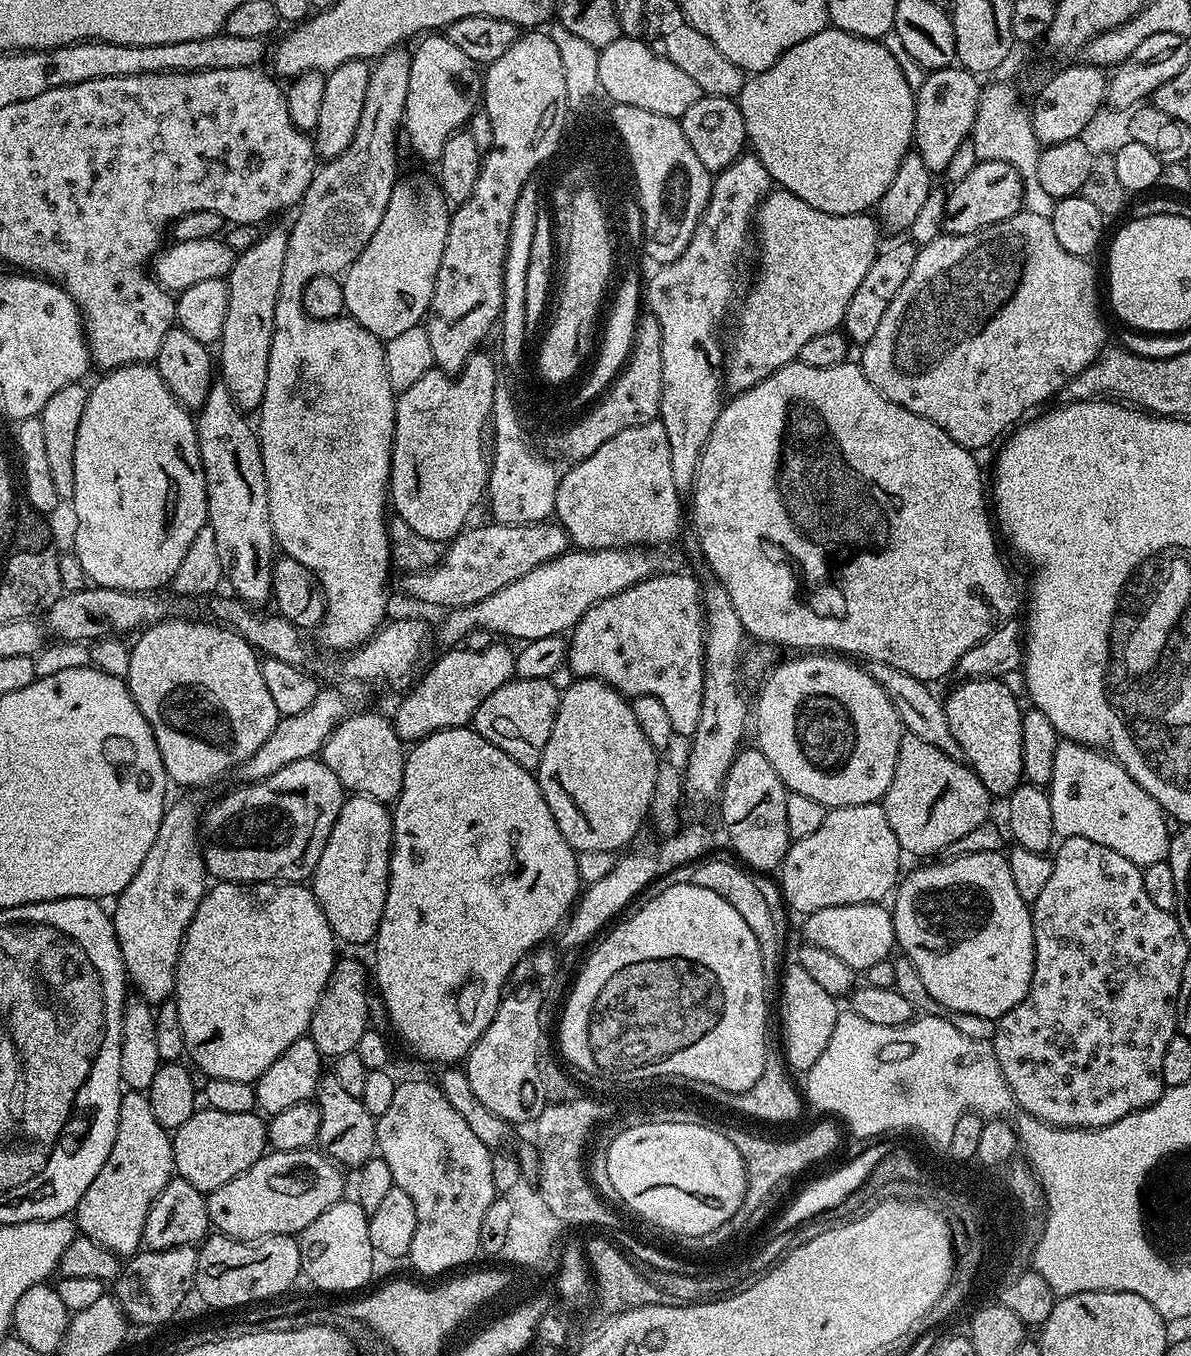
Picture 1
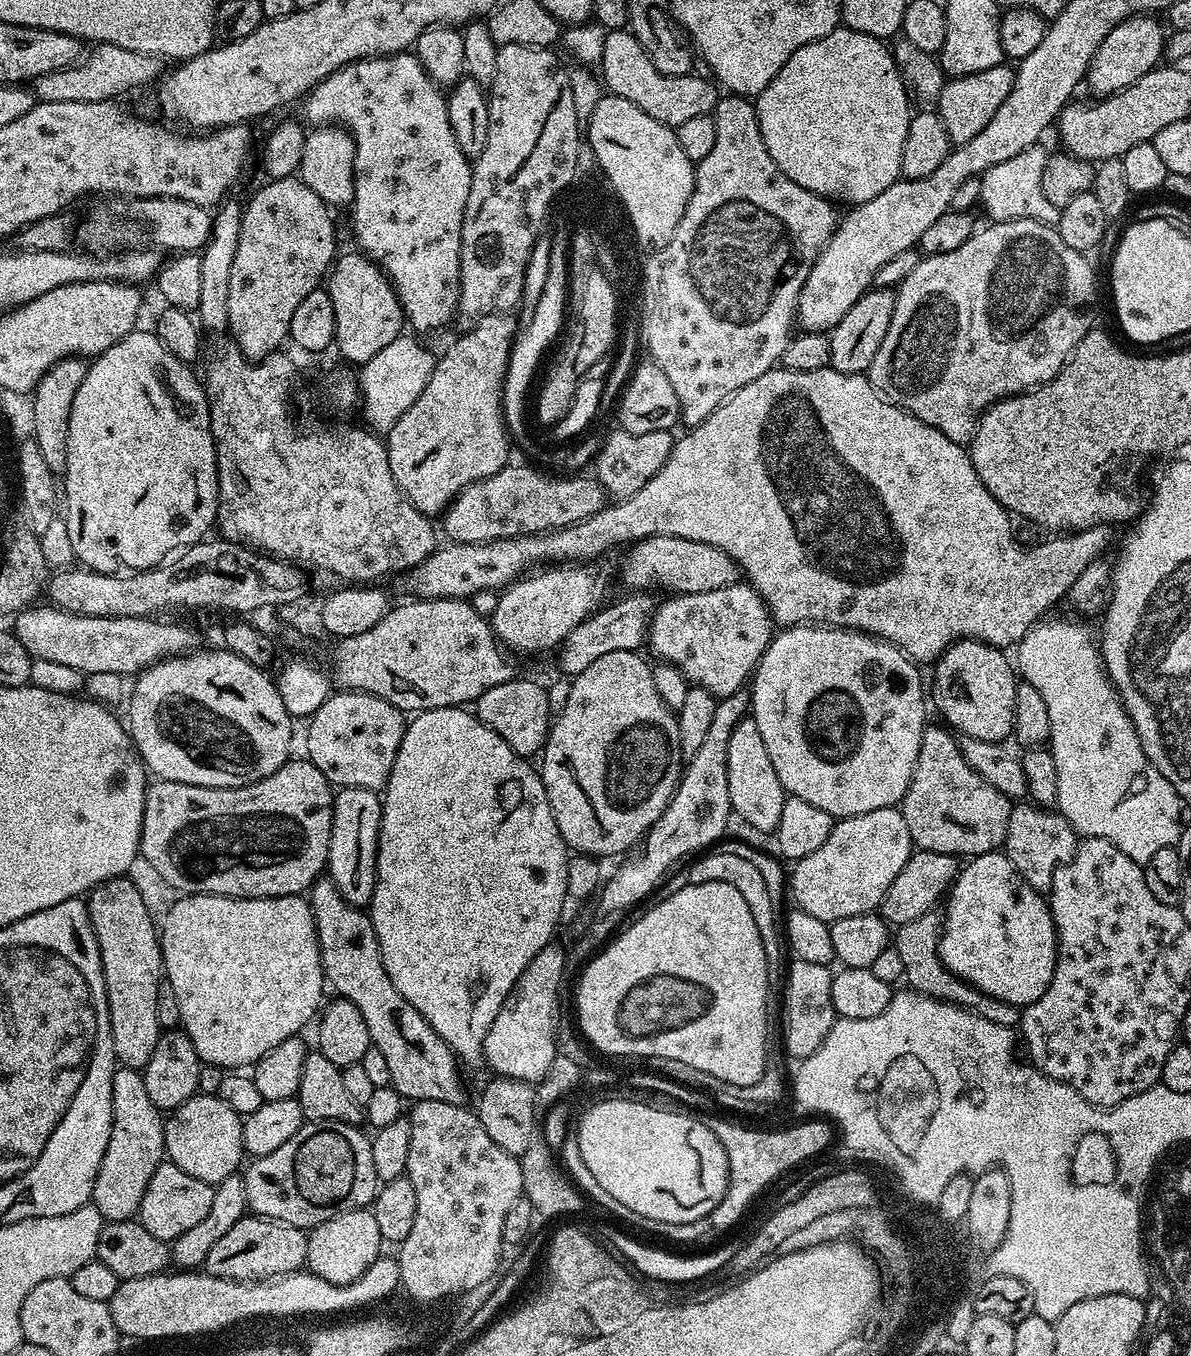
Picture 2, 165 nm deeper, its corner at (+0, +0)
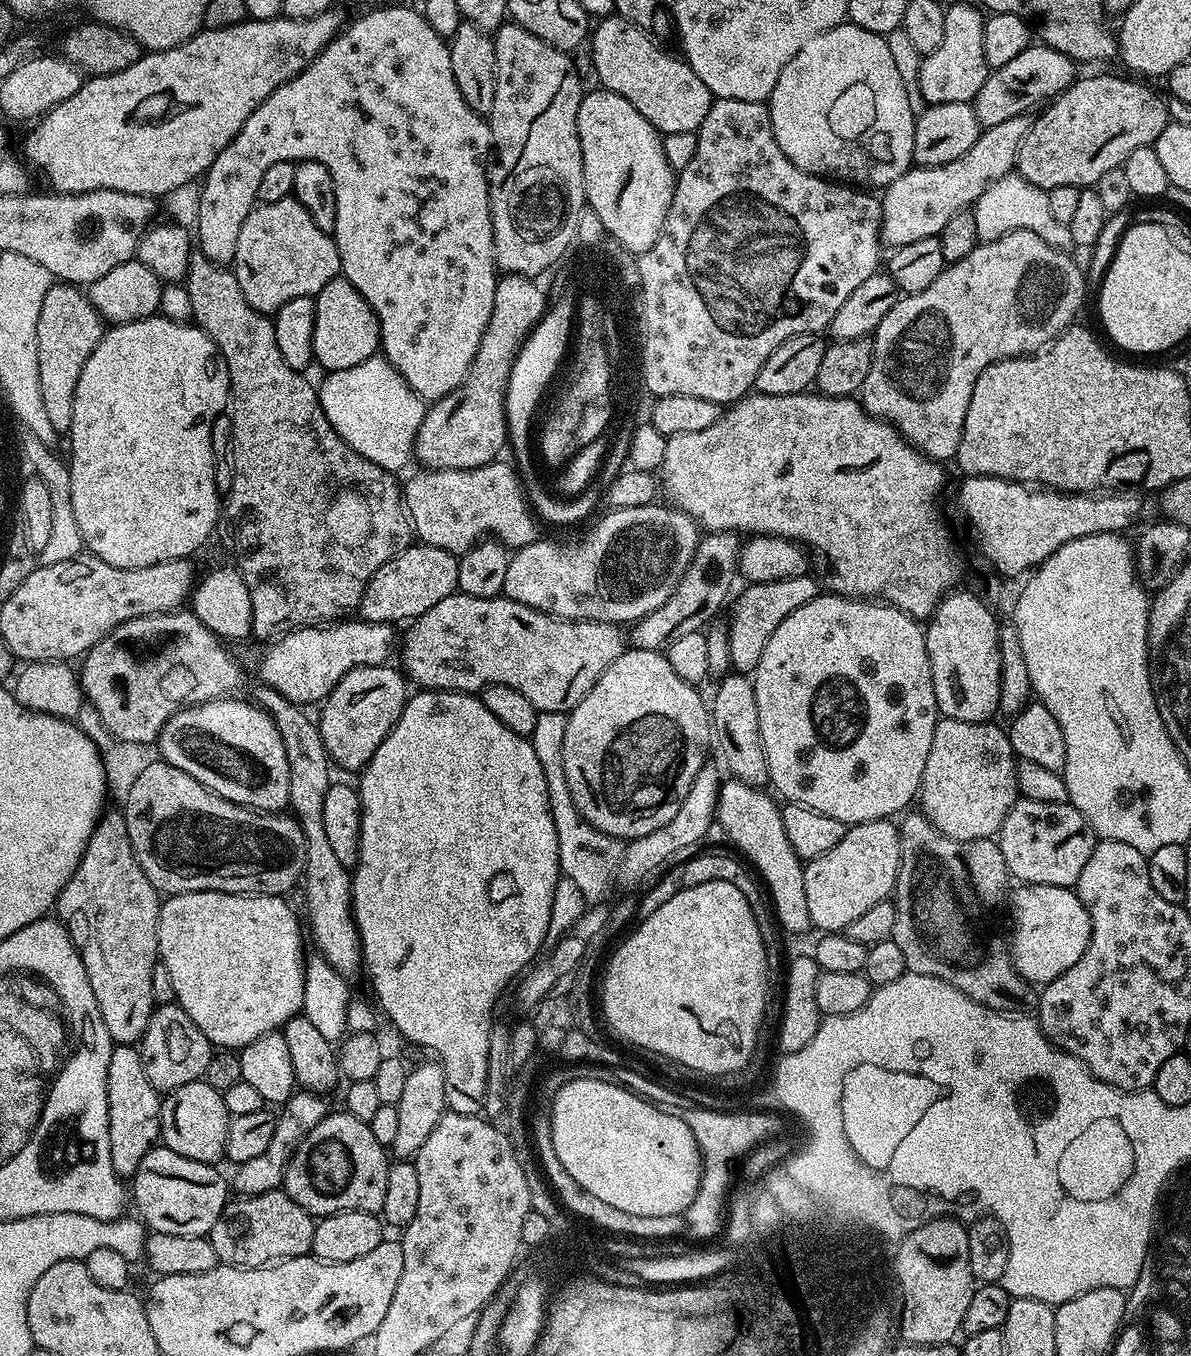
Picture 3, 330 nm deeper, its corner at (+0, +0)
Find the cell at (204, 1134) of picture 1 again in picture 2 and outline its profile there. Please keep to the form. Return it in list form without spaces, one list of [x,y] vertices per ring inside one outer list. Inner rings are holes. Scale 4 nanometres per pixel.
[[[197,1094],[191,1096],[182,1106],[171,1109],[170,1115],[164,1121],[164,1151],[167,1159],[186,1174],[198,1178],[202,1182],[213,1186],[222,1183],[227,1176],[237,1175],[240,1159],[245,1159],[246,1153],[242,1142],[242,1126],[244,1121],[226,1102],[220,1100],[219,1095],[205,1096]]]

